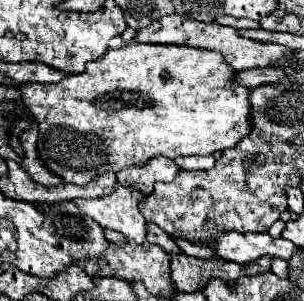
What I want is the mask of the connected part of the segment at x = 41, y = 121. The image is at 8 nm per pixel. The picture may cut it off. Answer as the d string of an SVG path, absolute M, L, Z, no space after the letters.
M126 44L118 50L108 50L100 60L94 60L86 64L86 70L82 74L72 74L60 80L58 84L20 84L20 100L22 106L28 108L30 116L38 122L38 156L46 164L50 172L60 176L64 182L72 184L88 184L96 176L102 176L106 172L118 172L128 166L140 166L148 162L152 156L168 156L168 158L178 158L178 156L196 156L196 154L212 154L216 150L226 150L234 148L236 142L242 136L248 136L250 132L250 90L242 88L240 84L234 82L236 72L222 60L218 52L206 52L202 48L186 48L186 46L158 46L158 44Z

